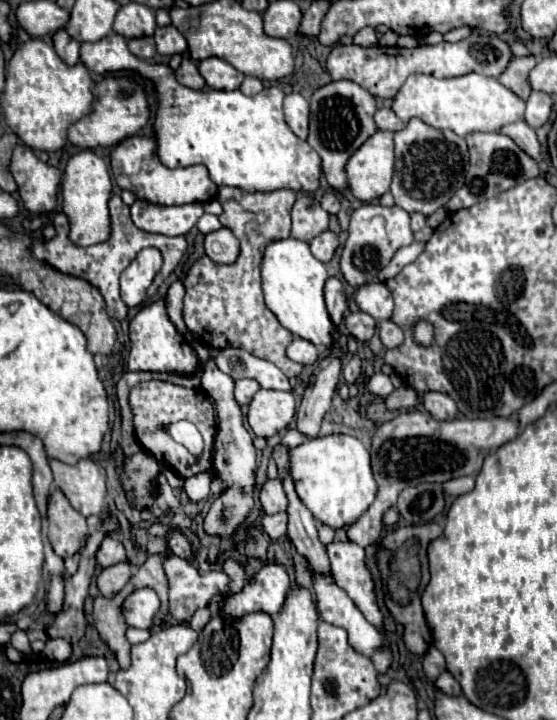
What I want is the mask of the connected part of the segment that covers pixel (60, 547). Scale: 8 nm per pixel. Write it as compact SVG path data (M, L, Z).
M52 490L48 498L48 540L62 558L74 556L86 540L86 518L76 512L62 490Z

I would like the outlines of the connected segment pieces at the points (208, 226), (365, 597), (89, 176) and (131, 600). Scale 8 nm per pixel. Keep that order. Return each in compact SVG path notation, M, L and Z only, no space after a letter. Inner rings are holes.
M204 214L204 216L198 220L198 230L200 230L202 234L208 234L208 232L214 232L214 230L220 230L220 228L222 228L222 224L220 224L218 218L212 216L212 214Z
M332 542L326 546L328 550L328 558L330 558L330 570L332 576L336 578L336 584L340 588L344 588L348 592L348 596L354 600L354 604L358 606L358 610L364 614L364 618L382 634L386 636L384 630L384 614L380 612L378 604L376 604L376 588L374 588L374 578L372 572L366 566L366 552L364 548L360 548L354 542Z
M82 150L74 154L64 170L62 180L62 208L70 220L70 238L78 246L90 246L104 242L110 234L110 216L108 216L108 200L110 200L110 174L104 160L92 150Z
M142 588L134 590L122 604L122 614L128 626L132 628L150 628L152 616L160 608L160 600L154 590Z

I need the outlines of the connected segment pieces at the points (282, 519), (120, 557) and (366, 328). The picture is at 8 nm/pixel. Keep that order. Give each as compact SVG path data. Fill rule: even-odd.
M286 512L272 514L272 516L264 514L260 520L260 526L272 540L278 540L280 536L286 534Z
M106 536L96 552L96 560L102 568L106 566L112 566L116 562L124 562L126 560L126 550L124 550L124 544L114 538L114 536Z
M350 312L346 318L344 318L344 324L348 328L348 332L360 340L360 342L366 342L374 336L376 332L376 320L372 316L368 316L366 312Z

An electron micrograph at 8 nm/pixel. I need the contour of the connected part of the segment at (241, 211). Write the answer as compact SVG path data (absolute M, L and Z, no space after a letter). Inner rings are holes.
M220 186L216 200L222 204L226 226L240 240L240 254L232 264L216 264L208 256L198 258L184 280L184 322L188 330L208 348L222 350L226 346L246 350L256 358L276 364L288 378L296 378L302 366L286 356L286 346L294 334L286 330L278 318L266 308L262 294L260 264L268 244L280 240L280 226L290 224L290 210L296 202L296 192L282 188L272 192L246 192L242 188Z

